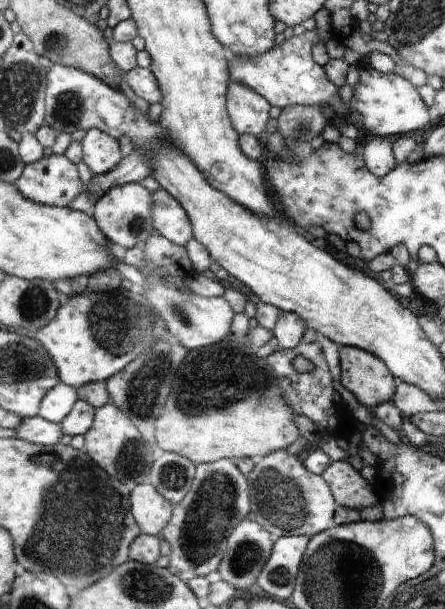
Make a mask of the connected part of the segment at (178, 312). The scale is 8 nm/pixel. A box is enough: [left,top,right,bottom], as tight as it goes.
[141,234,234,351]

